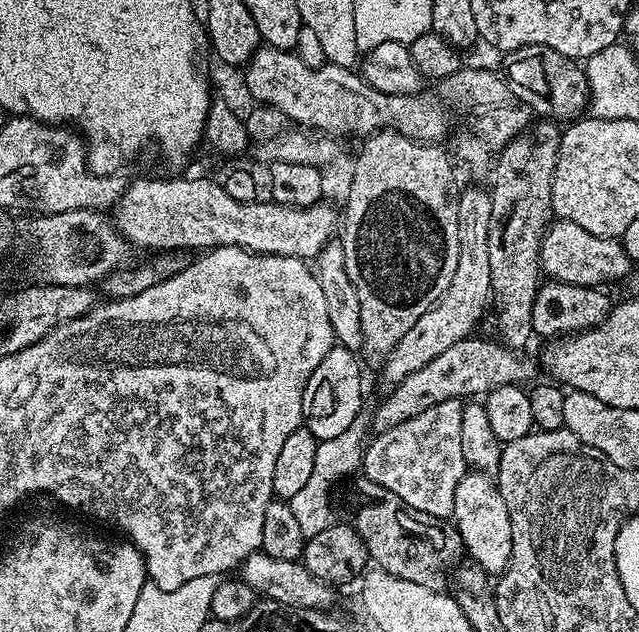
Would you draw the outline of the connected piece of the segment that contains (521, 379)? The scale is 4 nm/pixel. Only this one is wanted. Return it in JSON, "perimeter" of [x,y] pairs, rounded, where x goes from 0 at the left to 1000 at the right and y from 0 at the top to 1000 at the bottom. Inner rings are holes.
{"perimeter":[[[732,533],[709,544],[696,557],[678,565],[664,582],[632,598],[620,608],[593,646],[584,650],[584,676],[588,684],[613,679],[615,674],[664,653],[687,636],[704,631],[729,633],[732,628],[756,628],[764,619],[784,609],[825,609],[839,598],[840,574],[811,554],[787,547],[768,536],[743,536]],[[826,604],[826,606],[825,606]],[[731,625],[731,627],[729,627]]]}

